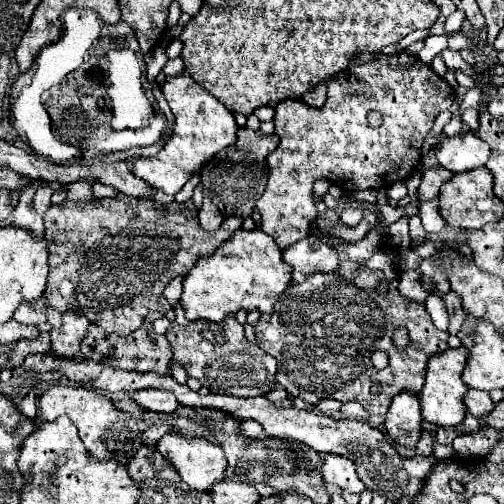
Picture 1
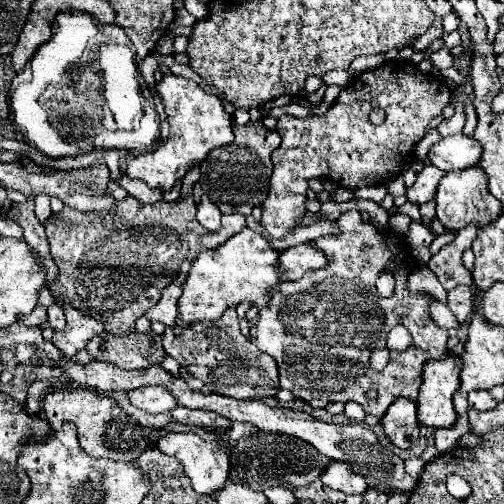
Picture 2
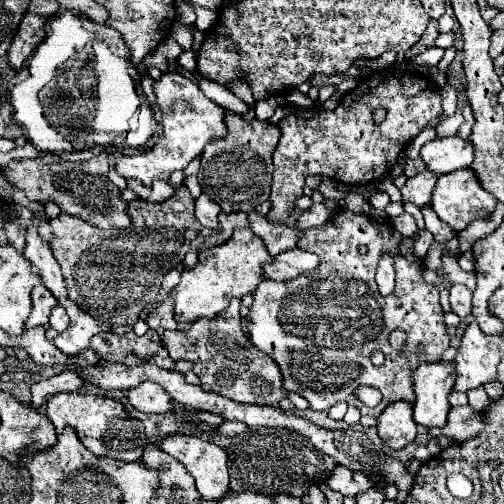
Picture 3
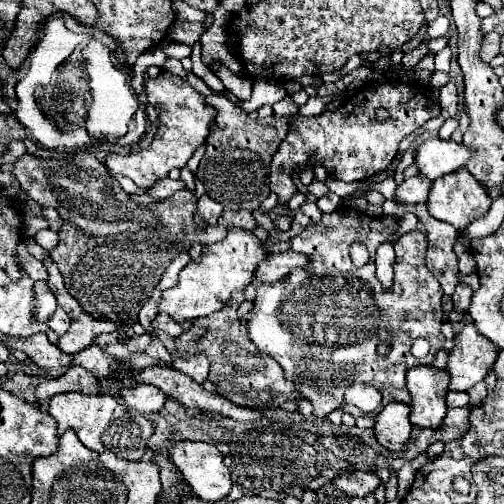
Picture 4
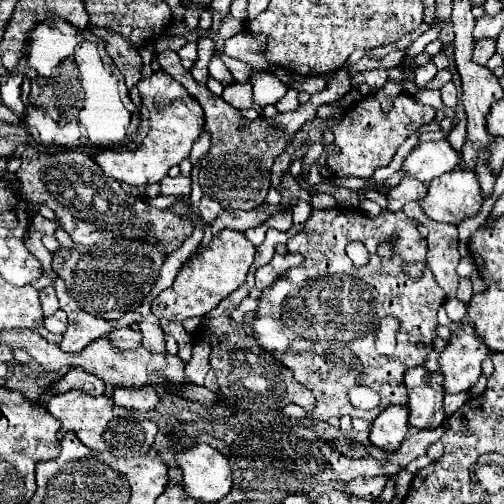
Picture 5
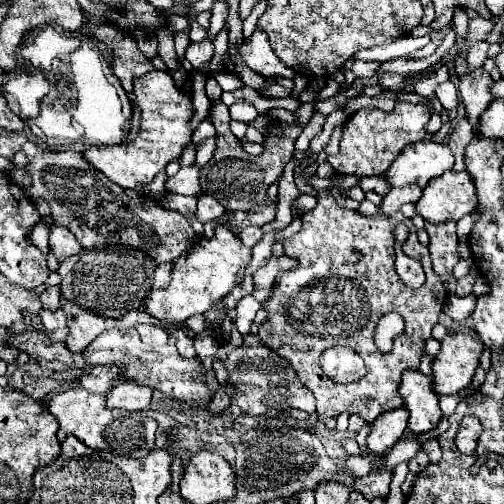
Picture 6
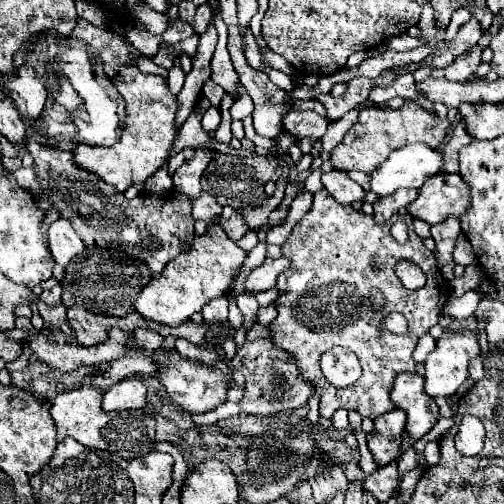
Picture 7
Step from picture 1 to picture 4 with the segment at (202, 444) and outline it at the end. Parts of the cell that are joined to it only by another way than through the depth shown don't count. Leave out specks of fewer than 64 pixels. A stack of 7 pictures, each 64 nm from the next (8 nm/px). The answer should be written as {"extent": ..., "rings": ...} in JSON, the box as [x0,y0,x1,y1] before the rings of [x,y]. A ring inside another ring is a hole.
{"extent":[168,440,232,502],"rings":[[[182,440],[182,442],[168,446],[168,454],[170,454],[172,462],[180,468],[180,472],[184,474],[188,486],[192,488],[192,492],[196,496],[200,496],[206,502],[220,502],[228,496],[228,492],[232,488],[230,472],[228,472],[228,466],[224,464],[224,454],[214,444]]]}

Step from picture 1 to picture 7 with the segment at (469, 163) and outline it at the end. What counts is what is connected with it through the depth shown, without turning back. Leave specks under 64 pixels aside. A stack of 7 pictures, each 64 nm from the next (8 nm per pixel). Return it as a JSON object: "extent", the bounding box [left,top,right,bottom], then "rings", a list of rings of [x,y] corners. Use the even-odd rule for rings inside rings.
{"extent":[370,144,446,198],"rings":[[[406,144],[388,156],[372,174],[370,190],[380,198],[400,188],[422,188],[428,176],[440,174],[446,164],[444,152],[426,144]]]}

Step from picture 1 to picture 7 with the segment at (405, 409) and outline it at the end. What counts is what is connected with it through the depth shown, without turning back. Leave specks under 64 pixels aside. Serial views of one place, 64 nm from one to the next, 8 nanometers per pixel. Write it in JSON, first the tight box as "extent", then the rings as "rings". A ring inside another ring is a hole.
{"extent":[368,410,406,466],"rings":[[[392,410],[374,420],[374,434],[368,436],[368,450],[378,466],[396,460],[396,448],[400,448],[406,426],[406,412]]]}

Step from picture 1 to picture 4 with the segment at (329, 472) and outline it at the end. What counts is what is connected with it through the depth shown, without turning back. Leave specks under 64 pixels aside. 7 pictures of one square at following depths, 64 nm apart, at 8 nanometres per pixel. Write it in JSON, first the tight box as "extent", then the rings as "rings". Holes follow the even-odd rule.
{"extent":[332,470,380,498],"rings":[[[356,470],[356,472],[340,472],[332,480],[332,484],[336,490],[354,498],[354,496],[368,496],[370,492],[374,492],[380,484],[380,478],[378,474]]]}

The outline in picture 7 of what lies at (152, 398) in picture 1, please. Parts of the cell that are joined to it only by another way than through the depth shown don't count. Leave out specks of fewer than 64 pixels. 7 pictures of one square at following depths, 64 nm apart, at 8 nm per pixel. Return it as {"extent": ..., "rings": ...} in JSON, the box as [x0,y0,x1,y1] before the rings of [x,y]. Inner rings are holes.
{"extent":[102,378,146,410],"rings":[[[136,378],[122,380],[104,392],[102,408],[110,410],[140,410],[146,406],[146,384]]]}

